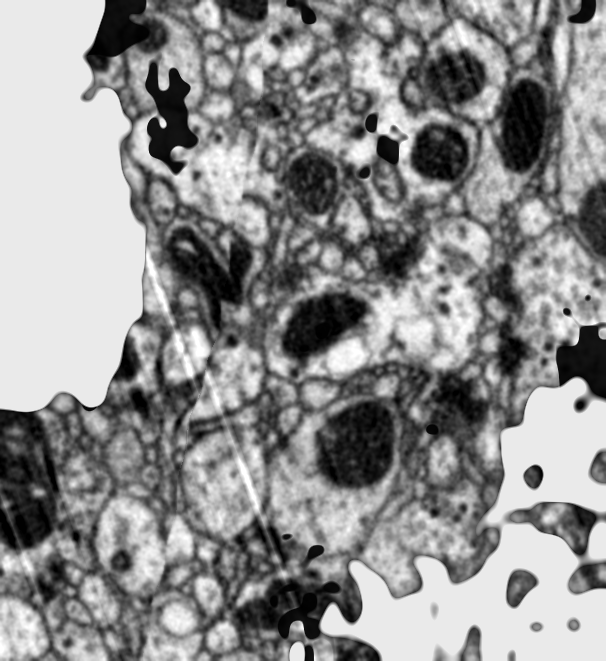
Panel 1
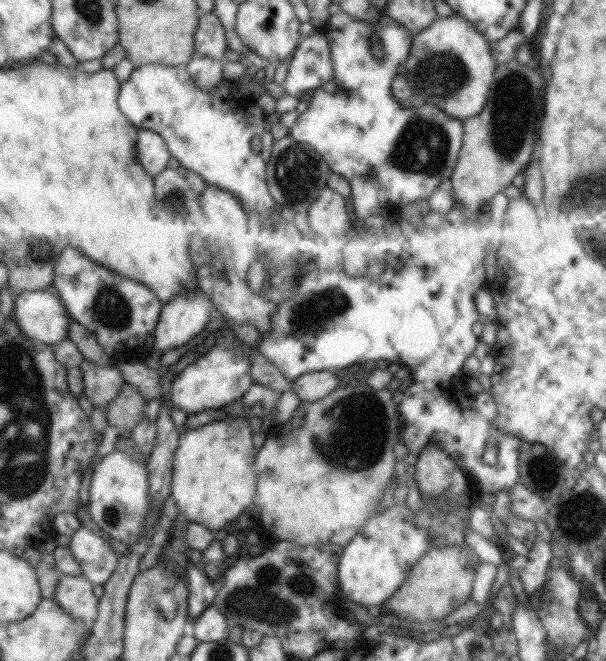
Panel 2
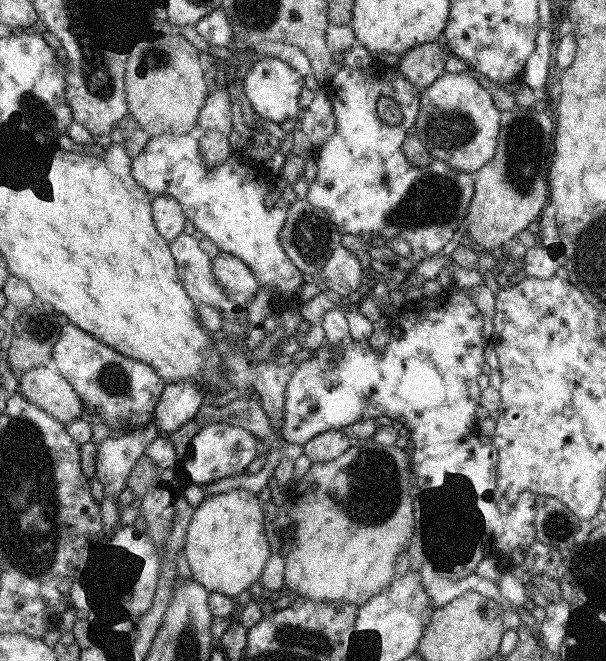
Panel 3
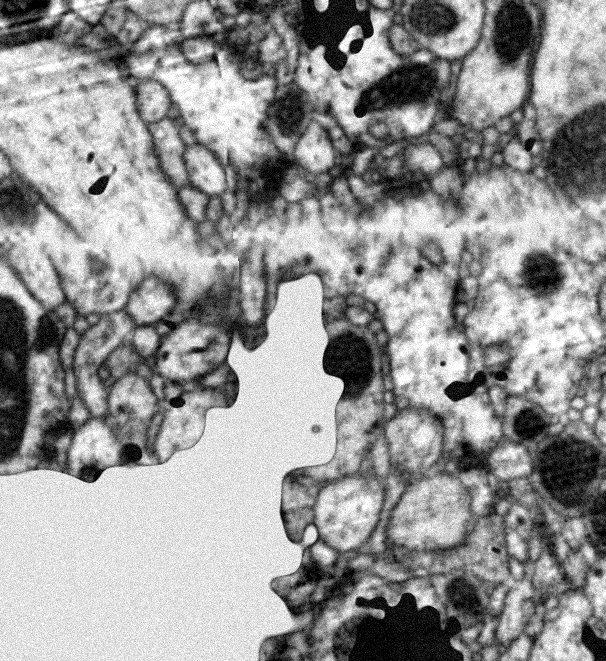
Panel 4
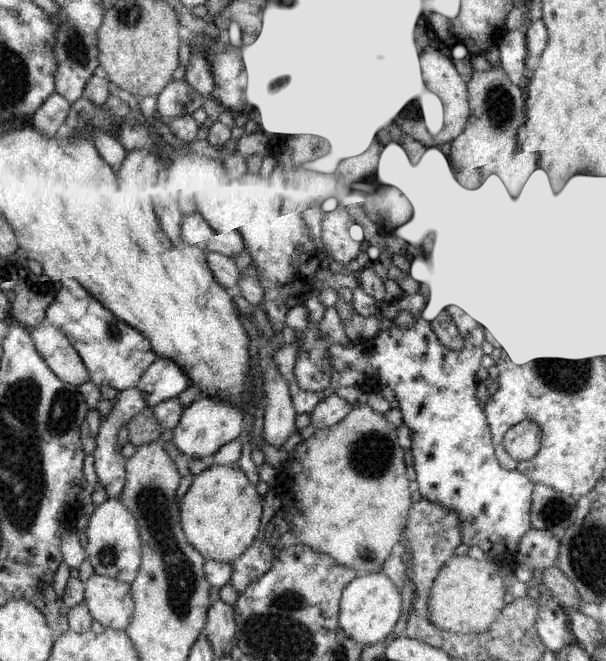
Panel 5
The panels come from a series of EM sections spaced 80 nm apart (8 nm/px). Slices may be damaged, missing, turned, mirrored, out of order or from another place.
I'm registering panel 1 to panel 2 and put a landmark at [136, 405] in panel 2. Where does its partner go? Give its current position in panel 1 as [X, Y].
[138, 451]

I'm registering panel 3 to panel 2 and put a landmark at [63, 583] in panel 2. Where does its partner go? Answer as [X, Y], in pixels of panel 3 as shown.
[83, 656]

